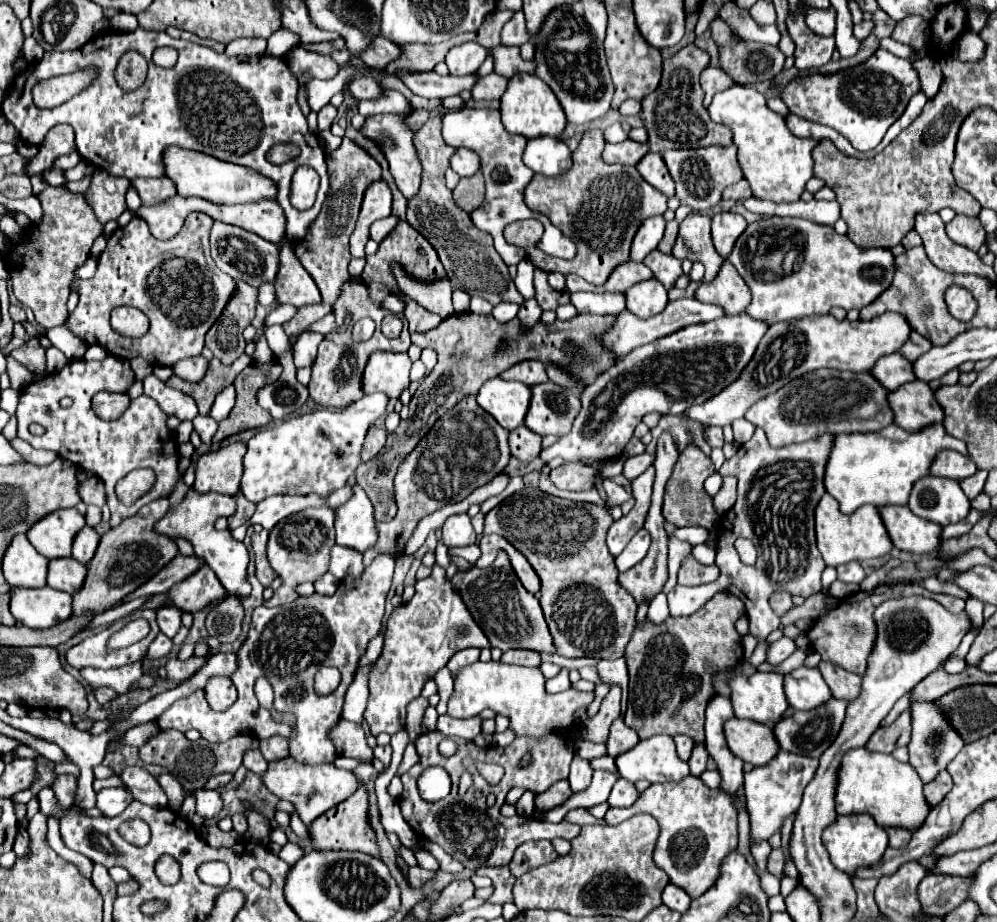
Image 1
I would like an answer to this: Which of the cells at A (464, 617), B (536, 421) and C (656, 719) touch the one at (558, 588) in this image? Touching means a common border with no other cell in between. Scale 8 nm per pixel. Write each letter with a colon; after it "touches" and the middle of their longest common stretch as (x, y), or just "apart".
A: apart
B: apart
C: touches (630, 639)

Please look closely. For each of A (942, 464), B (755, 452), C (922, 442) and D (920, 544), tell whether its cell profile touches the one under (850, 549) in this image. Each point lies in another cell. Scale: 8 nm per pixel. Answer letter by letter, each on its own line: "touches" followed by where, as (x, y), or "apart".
A: apart
B: touches (815, 530)
C: touches (855, 509)
D: touches (886, 529)

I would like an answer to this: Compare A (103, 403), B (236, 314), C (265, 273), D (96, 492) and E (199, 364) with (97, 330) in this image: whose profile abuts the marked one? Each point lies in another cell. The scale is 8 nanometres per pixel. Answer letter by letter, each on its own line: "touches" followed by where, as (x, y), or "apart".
A: apart
B: touches (222, 312)
C: touches (213, 259)
D: apart
E: touches (186, 358)

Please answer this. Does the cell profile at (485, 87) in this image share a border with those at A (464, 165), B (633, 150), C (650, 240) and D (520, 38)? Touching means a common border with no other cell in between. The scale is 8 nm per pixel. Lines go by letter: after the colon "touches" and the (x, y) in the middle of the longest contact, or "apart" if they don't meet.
A: apart
B: apart
C: apart
D: apart

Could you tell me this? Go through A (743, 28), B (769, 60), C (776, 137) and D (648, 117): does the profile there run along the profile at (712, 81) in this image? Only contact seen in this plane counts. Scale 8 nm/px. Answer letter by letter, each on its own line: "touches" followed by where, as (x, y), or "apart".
A: apart
B: touches (728, 75)
C: touches (719, 92)
D: touches (701, 86)

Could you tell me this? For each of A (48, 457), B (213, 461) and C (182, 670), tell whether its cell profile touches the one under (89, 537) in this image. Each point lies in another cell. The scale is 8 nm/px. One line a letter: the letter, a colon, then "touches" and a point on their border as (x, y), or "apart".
A: apart
B: apart
C: apart

